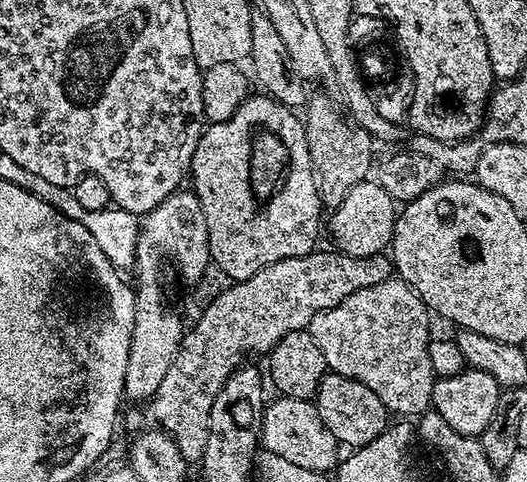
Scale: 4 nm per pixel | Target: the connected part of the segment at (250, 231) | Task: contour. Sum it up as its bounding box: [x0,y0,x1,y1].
[190,93,324,281]

